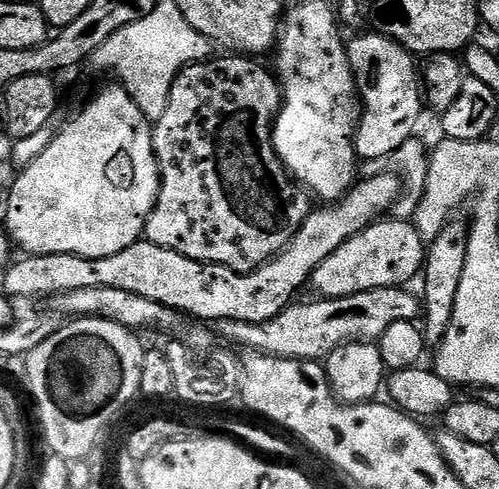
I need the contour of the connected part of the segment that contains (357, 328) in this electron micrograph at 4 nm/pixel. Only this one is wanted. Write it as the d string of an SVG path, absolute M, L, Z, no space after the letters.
M410 288L374 289L348 297L332 297L330 299L315 299L312 305L292 303L283 309L273 319L265 323L250 325L244 321L220 321L217 329L223 337L232 337L239 345L248 345L248 350L265 353L268 357L288 357L298 361L319 361L330 355L338 345L352 343L375 343L385 331L385 327L393 327L398 321L415 321L421 313L421 301L418 296L410 293Z

